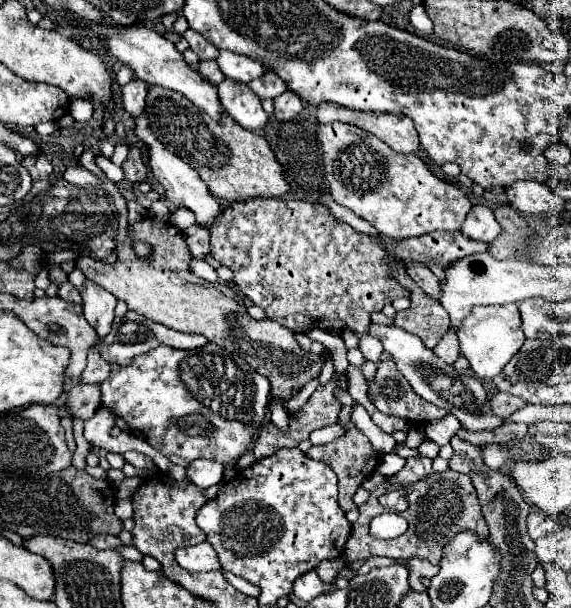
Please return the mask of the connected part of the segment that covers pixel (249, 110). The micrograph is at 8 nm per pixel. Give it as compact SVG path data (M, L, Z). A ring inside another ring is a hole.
M225 79L219 85L219 99L225 111L249 131L259 131L267 125L267 113L261 107L261 99L249 89L245 83L235 83L233 79Z

